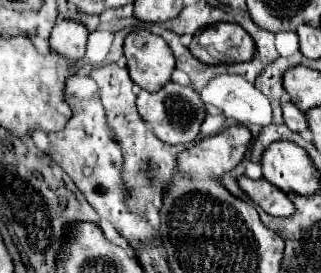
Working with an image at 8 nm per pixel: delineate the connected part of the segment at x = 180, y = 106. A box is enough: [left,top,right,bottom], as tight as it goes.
[136,82,206,144]

